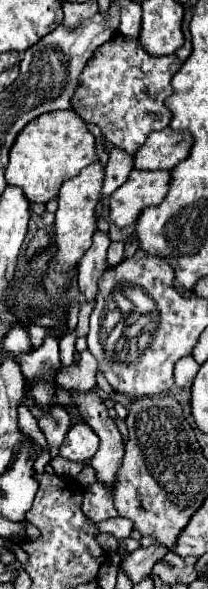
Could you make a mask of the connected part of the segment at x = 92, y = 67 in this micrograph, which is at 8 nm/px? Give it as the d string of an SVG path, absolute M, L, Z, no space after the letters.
M116 34L88 60L78 88L72 98L72 110L88 124L96 124L102 134L120 150L136 154L154 130L170 124L172 112L164 100L172 94L172 76L180 70L182 60L176 54L152 56L136 38Z

